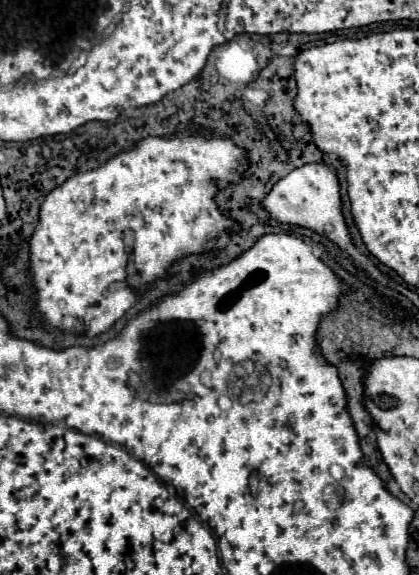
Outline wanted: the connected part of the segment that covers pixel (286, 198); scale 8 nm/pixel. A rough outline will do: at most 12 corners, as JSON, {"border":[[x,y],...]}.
{"border":[[305,164],[281,178],[263,206],[311,228],[373,280],[389,276],[361,254],[343,216],[333,166]]}

